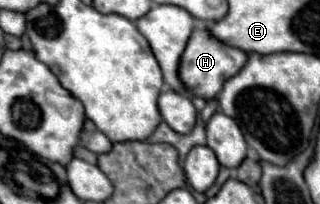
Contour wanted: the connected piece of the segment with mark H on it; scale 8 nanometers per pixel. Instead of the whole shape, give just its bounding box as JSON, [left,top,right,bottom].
[179,26,249,100]

